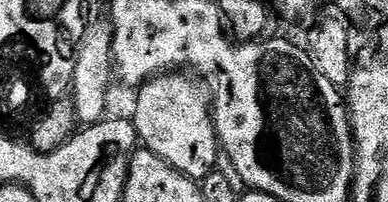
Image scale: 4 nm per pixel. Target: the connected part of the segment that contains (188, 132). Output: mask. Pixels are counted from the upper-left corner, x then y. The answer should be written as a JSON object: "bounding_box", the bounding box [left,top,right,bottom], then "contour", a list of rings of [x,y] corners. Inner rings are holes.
{"bounding_box":[132,73,220,181],"contour":[[[168,73],[150,79],[137,88],[138,100],[134,103],[132,114],[141,146],[172,165],[174,171],[195,181],[208,177],[219,166],[220,144],[214,128],[209,85],[205,78],[193,77],[188,73]]]}

